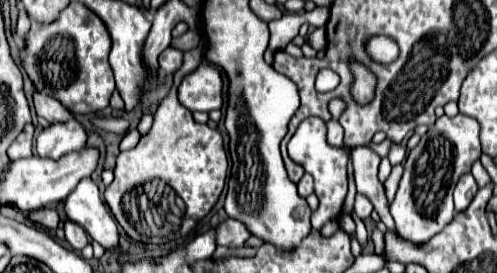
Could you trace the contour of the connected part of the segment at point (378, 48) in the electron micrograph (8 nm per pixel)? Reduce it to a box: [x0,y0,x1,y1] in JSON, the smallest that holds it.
[366,37,398,63]

